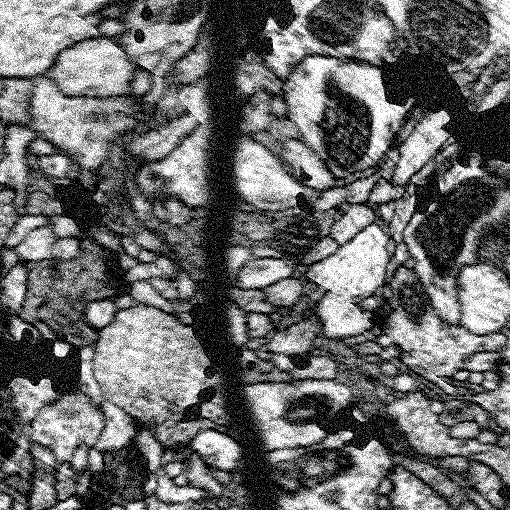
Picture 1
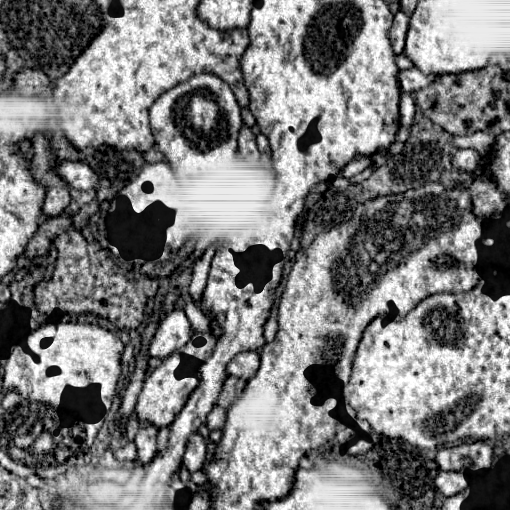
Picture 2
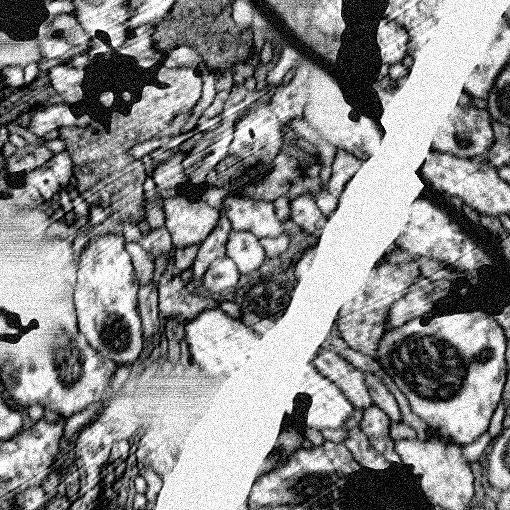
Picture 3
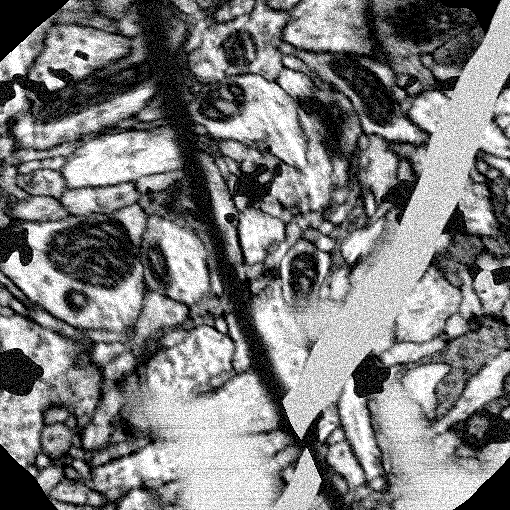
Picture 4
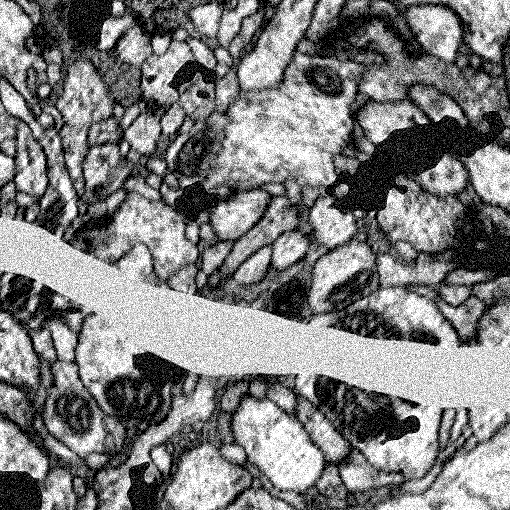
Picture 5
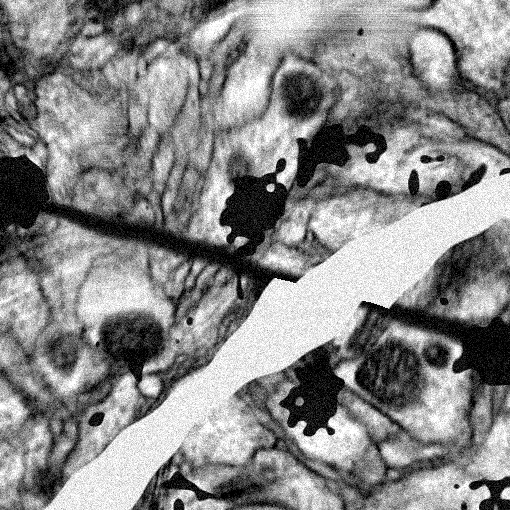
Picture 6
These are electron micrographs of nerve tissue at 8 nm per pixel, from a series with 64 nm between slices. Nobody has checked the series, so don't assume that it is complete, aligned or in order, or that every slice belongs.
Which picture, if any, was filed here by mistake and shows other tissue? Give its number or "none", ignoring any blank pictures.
2

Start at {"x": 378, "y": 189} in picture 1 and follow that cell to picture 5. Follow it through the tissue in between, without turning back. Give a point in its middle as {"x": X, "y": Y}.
{"x": 330, "y": 485}

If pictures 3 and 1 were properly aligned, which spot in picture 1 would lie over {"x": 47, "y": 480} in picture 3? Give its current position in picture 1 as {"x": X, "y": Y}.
{"x": 456, "y": 489}

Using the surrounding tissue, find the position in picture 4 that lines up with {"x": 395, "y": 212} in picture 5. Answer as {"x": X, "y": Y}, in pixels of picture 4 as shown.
{"x": 205, "y": 351}

